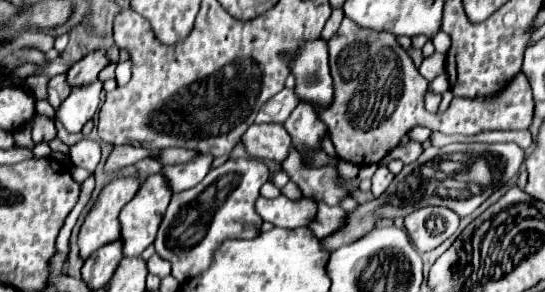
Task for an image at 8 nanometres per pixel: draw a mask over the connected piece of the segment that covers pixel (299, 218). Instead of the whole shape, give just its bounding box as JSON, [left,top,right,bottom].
[255,196,317,228]

